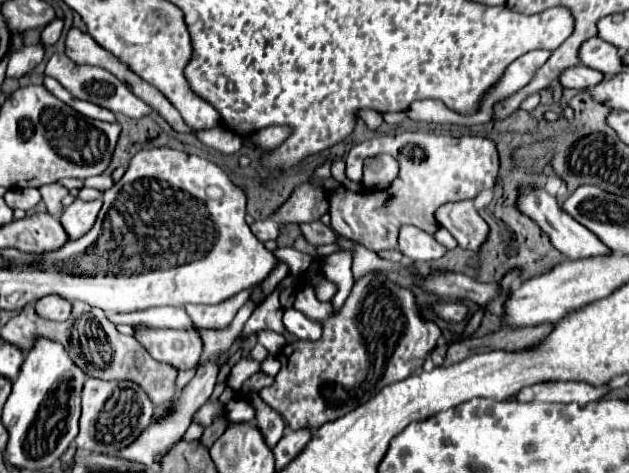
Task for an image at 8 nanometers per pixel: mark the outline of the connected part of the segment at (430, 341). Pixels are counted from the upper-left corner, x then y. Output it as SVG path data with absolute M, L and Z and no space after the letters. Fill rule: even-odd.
M367 273L353 281L353 289L345 299L343 307L335 311L331 301L319 301L315 295L315 287L311 283L301 283L295 291L295 305L307 319L321 323L323 335L319 341L295 341L289 343L281 355L277 355L281 363L281 371L275 375L275 383L271 387L263 387L259 391L261 399L269 403L275 411L283 415L291 429L311 427L317 429L327 421L335 421L347 411L359 407L359 403L375 397L385 385L401 381L409 377L411 371L421 369L429 351L437 345L441 337L441 329L431 321L425 319L419 311L417 297L411 289L401 287L393 277L385 273Z

